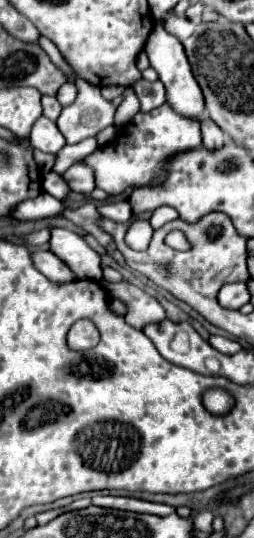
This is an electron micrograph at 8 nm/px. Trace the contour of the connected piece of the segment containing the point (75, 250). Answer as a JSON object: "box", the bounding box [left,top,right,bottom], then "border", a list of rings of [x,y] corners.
{"box":[50,231,102,279],"border":[[[54,231],[52,235],[54,241],[50,241],[50,251],[60,257],[72,269],[72,273],[76,273],[78,279],[102,279],[100,255],[92,251],[80,235],[76,235],[74,231],[64,231],[64,235],[60,231],[56,235]]]}

